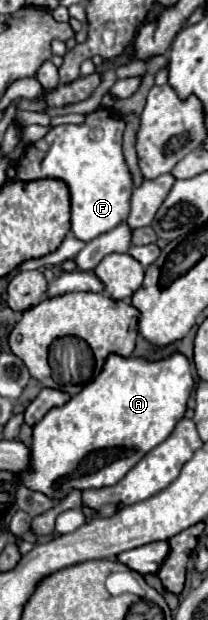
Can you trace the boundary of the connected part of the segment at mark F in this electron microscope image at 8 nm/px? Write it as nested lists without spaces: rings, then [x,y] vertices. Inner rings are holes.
[[[96,109],[84,117],[82,125],[52,127],[40,141],[26,145],[16,173],[20,181],[62,179],[72,199],[72,233],[82,241],[108,233],[128,219],[130,197],[134,191],[132,173],[122,153],[126,123],[112,109]]]

